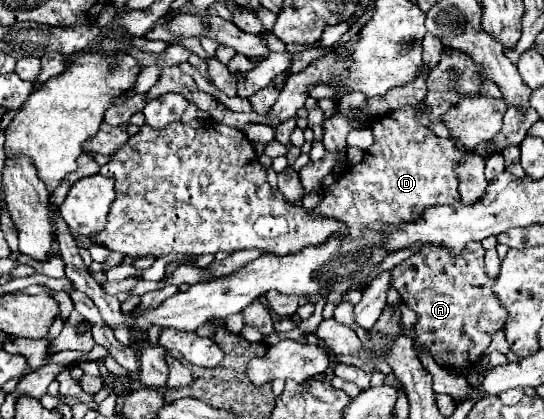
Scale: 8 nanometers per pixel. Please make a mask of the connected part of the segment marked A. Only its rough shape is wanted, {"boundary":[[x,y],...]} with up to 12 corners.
{"boundary":[[424,244],[392,270],[418,344],[452,374],[508,316],[484,248]]}

